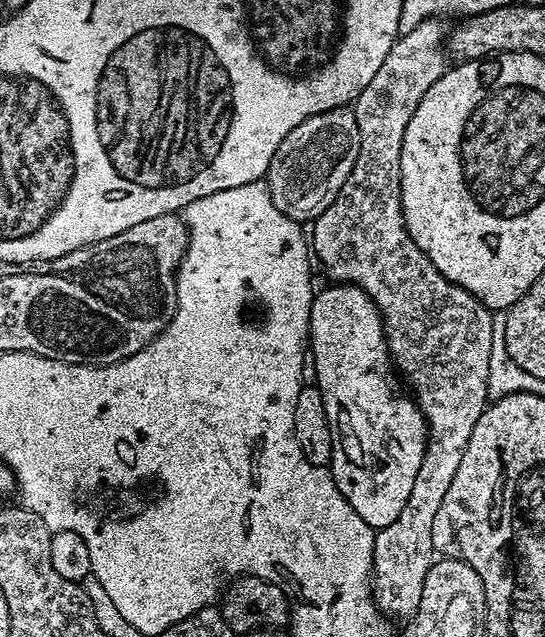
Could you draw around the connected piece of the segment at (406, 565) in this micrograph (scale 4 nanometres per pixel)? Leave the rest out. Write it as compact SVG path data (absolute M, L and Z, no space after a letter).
M434 17L422 23L412 24L408 28L409 32L406 30L404 34L393 42L391 53L387 53L387 61L383 61L383 65L379 65L379 73L375 73L375 77L371 77L371 85L367 85L367 89L363 89L363 93L359 93L359 97L351 107L351 110L355 113L355 121L359 125L359 137L361 138L359 141L359 157L355 157L355 165L351 169L351 173L347 173L347 181L343 181L335 201L331 201L331 205L327 205L327 209L323 209L321 216L312 220L311 223L311 228L313 227L313 235L311 231L311 251L315 256L316 262L317 259L321 262L322 269L330 275L330 280L334 284L353 284L361 289L375 304L381 315L386 345L389 347L392 364L399 372L400 378L407 384L407 387L407 382L409 382L410 388L408 387L408 390L411 392L412 398L425 418L425 452L423 453L423 461L419 465L419 474L413 479L411 493L405 495L405 504L401 512L399 512L399 517L395 517L395 521L391 521L391 525L380 528L373 537L373 573L371 576L373 601L376 603L378 611L392 617L394 620L401 619L400 621L408 620L409 616L417 612L419 597L423 597L423 581L427 577L430 565L435 562L435 552L433 550L433 542L431 541L431 525L435 525L435 513L439 513L439 505L443 502L443 496L447 494L451 480L455 478L455 469L459 469L459 461L463 461L463 449L467 445L467 441L471 441L471 429L475 429L479 417L485 412L485 408L490 402L487 383L489 375L494 370L494 312L490 311L488 307L483 306L474 295L467 293L467 289L447 281L443 277L443 273L439 273L439 269L435 269L435 265L431 265L427 253L423 253L415 245L415 241L411 241L411 237L405 228L405 217L401 206L401 170L399 169L399 161L401 160L401 142L403 141L403 133L407 127L407 121L411 119L411 113L415 113L415 109L419 105L419 101L427 93L427 89L431 89L431 85L435 85L435 81L439 81L439 77L444 75L447 70L447 62L445 63L447 51L443 46L447 39L447 27L444 27L440 22L442 22L440 18Z

